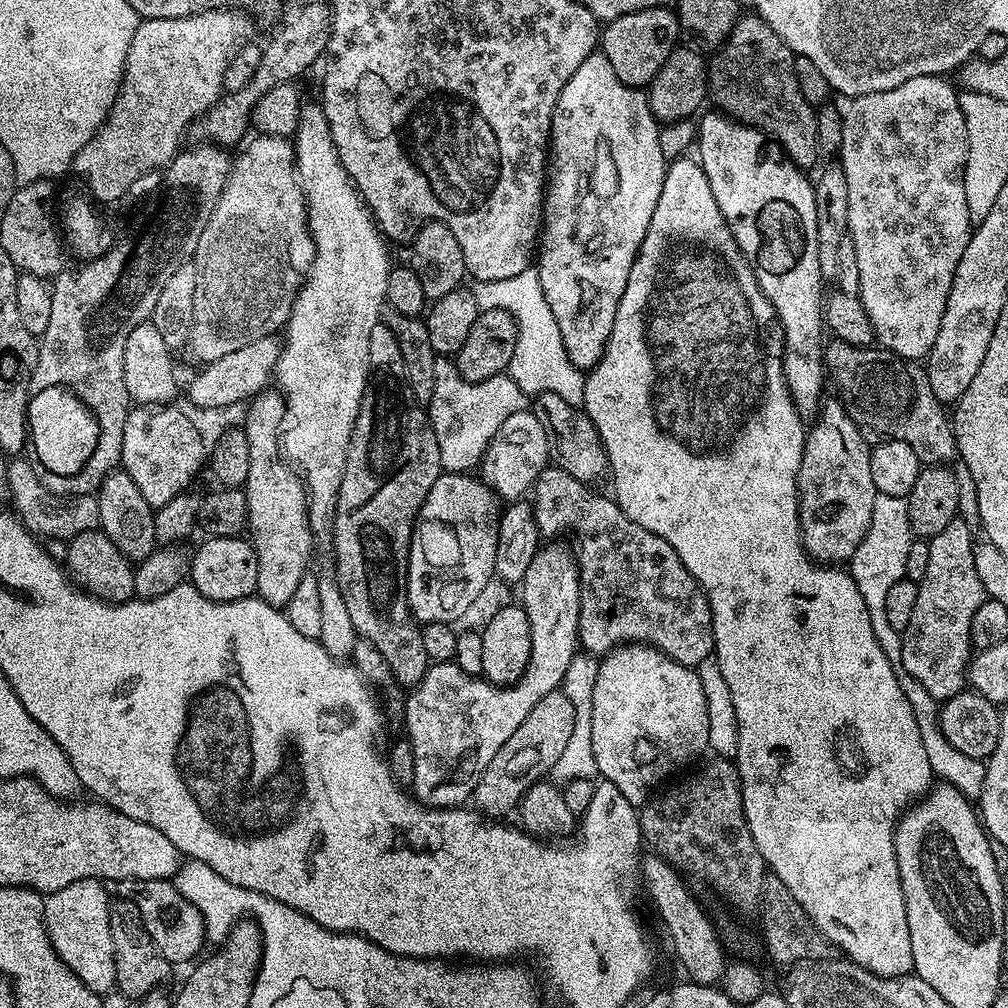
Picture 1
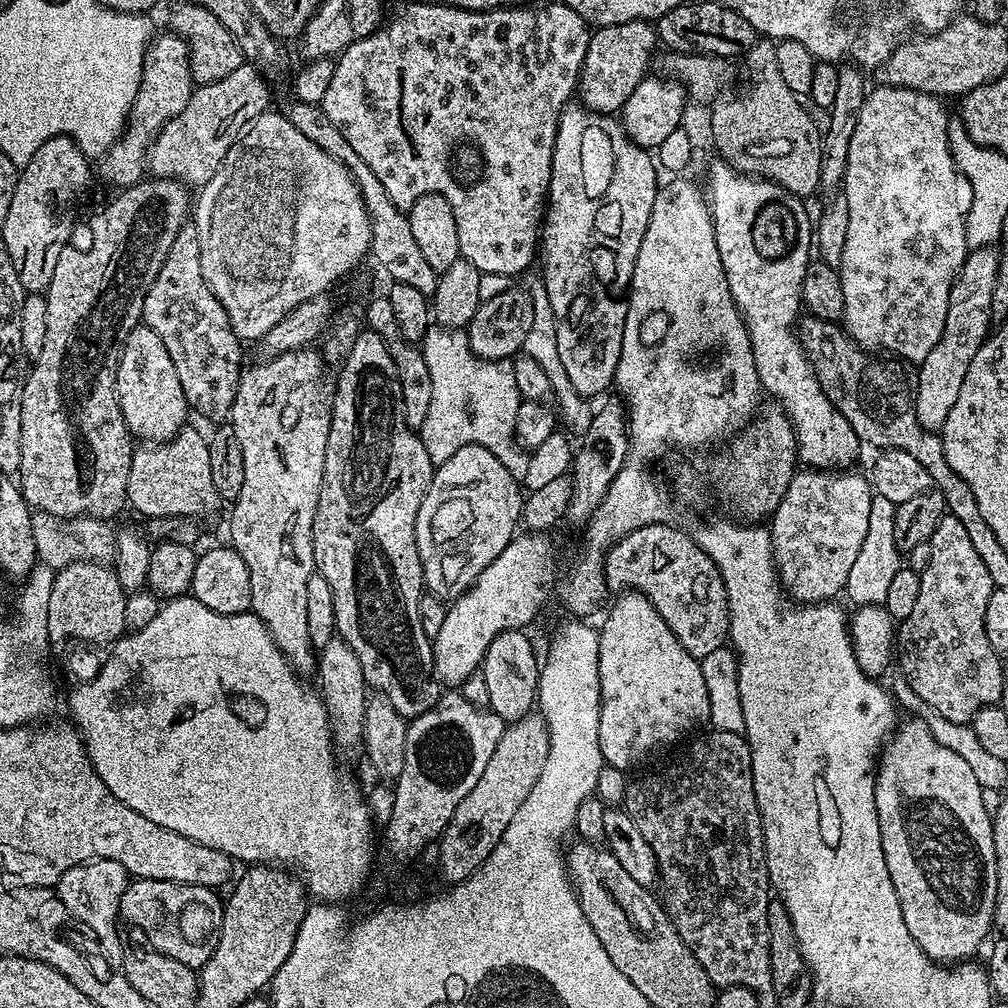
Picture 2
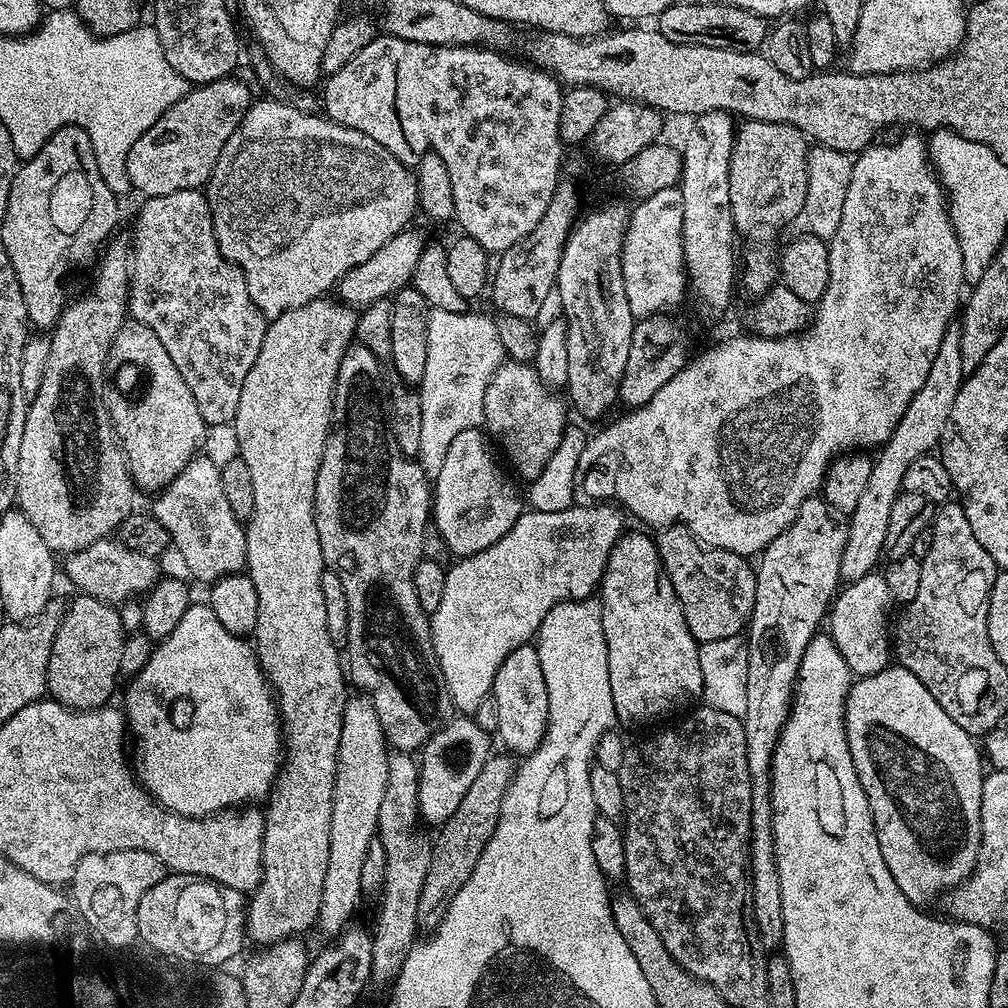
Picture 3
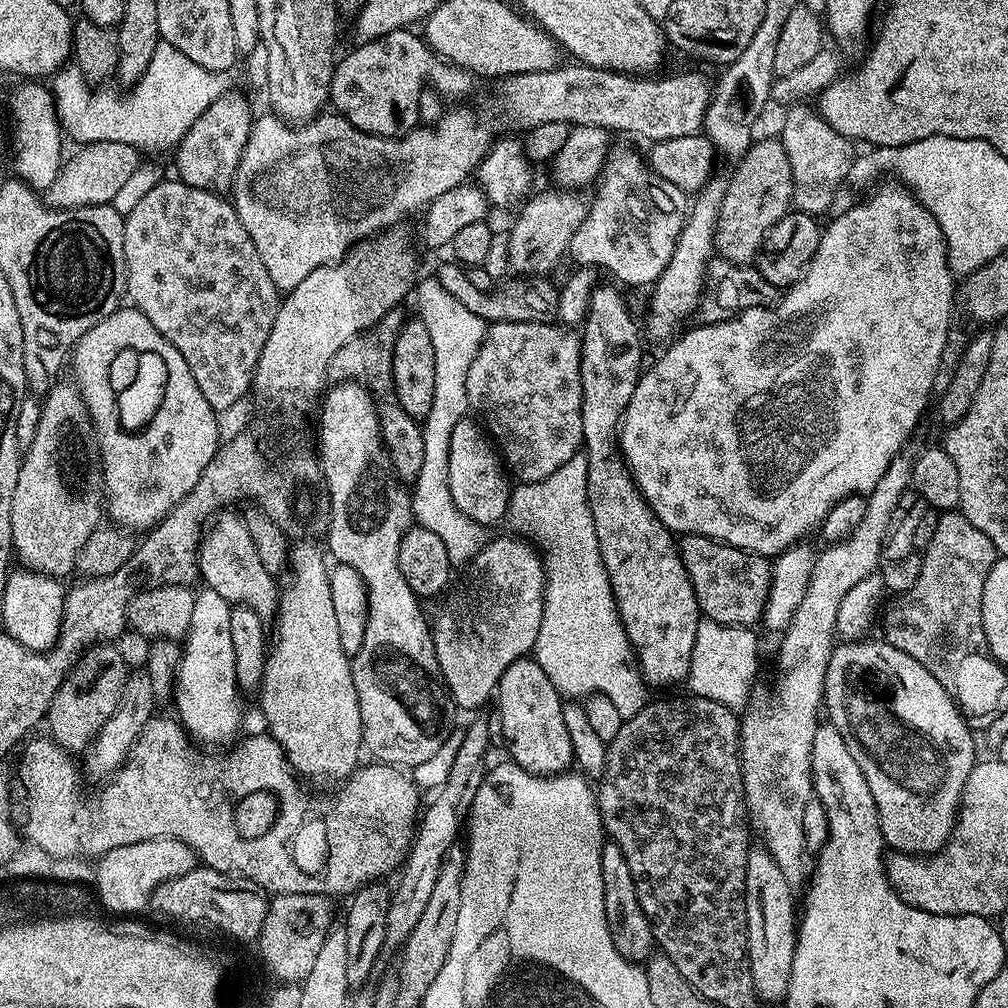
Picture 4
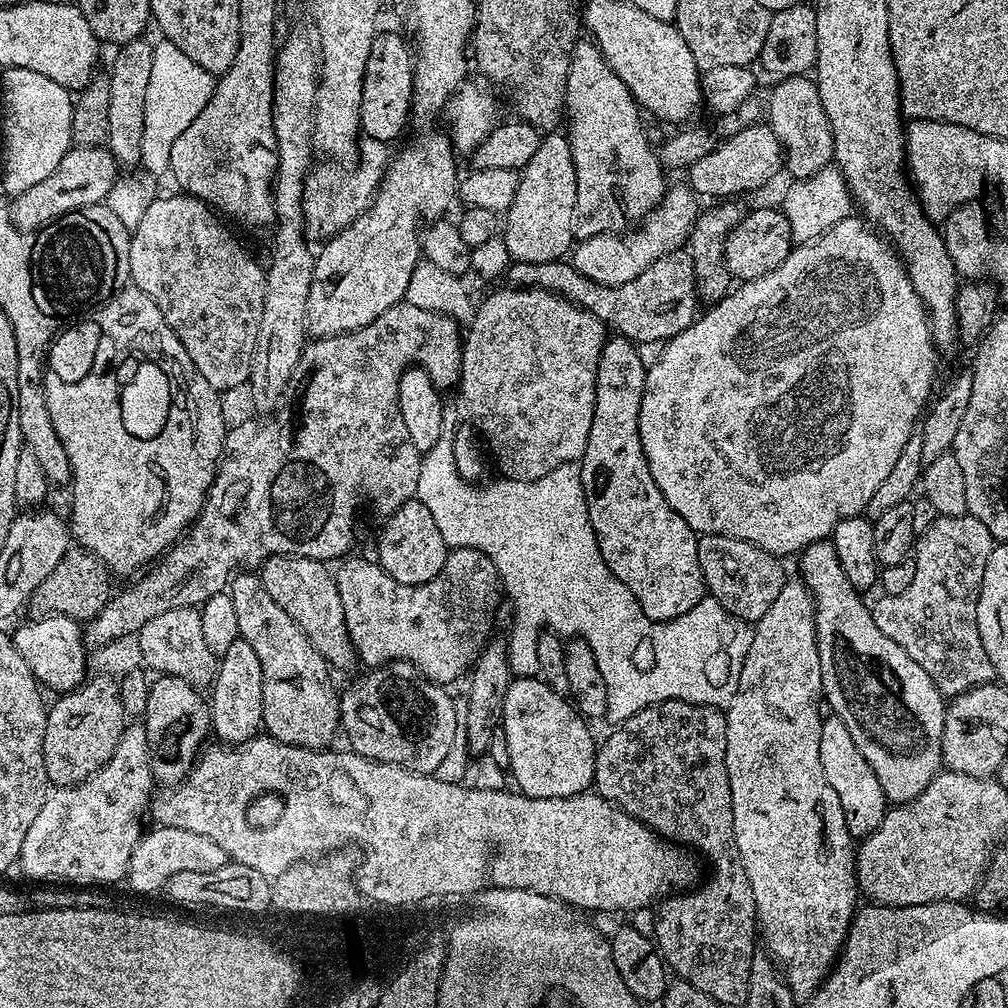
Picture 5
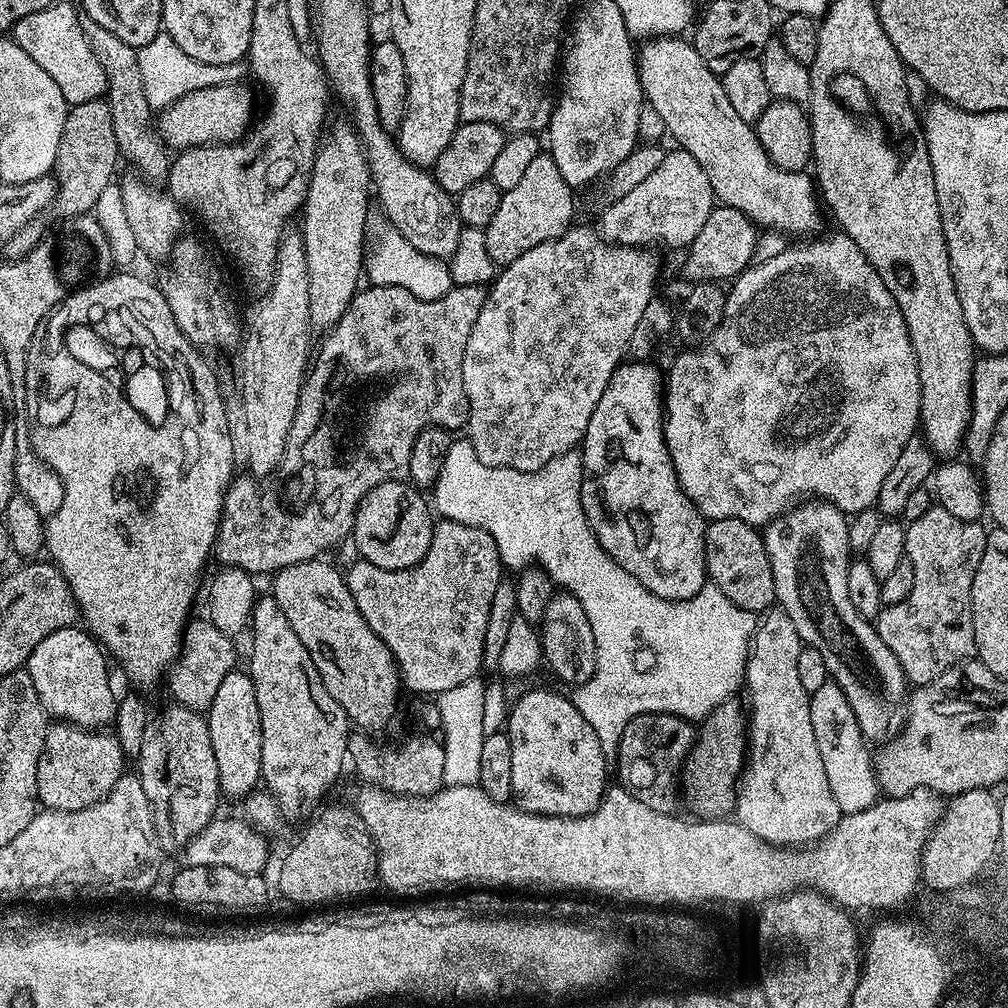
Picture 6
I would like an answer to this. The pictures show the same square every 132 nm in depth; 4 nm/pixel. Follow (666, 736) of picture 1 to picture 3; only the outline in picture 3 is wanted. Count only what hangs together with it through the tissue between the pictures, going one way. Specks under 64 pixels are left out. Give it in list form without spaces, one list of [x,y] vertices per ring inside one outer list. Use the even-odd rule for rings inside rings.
[[[625,531],[610,550],[598,589],[612,697],[621,721],[664,716],[704,691],[700,644],[686,626],[678,594],[674,594],[674,586],[664,573],[655,539],[644,532]]]

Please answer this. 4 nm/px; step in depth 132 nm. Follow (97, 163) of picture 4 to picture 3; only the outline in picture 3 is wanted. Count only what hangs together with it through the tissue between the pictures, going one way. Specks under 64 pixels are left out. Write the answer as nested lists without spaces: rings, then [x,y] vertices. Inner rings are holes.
[[[236,79],[195,85],[181,100],[174,102],[174,106],[170,106],[134,146],[130,146],[126,180],[141,192],[141,197],[174,194],[174,190],[203,189],[207,185],[230,134],[234,134],[254,103],[247,86]]]

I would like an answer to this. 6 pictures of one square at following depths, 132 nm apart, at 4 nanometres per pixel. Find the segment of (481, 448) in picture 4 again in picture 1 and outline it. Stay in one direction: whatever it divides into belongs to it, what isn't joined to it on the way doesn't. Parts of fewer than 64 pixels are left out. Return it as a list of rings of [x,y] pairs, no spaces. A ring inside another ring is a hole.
[[[444,472],[434,482],[434,486],[430,486],[430,494],[426,494],[426,502],[420,508],[416,527],[412,529],[412,545],[408,551],[406,594],[413,620],[421,625],[456,622],[479,598],[480,591],[494,580],[501,511],[492,489],[475,475]]]

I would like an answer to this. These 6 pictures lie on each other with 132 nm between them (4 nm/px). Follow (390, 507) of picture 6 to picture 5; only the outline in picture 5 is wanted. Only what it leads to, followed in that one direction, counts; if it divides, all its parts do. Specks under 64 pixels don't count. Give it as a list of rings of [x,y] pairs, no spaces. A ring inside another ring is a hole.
[[[408,500],[400,509],[389,515],[387,520],[388,522],[385,524],[378,540],[378,554],[376,554],[377,563],[383,571],[403,585],[422,585],[436,577],[439,570],[442,570],[442,566],[445,565],[450,549],[445,539],[442,538],[442,534],[439,533],[430,510],[427,510],[420,500]]]

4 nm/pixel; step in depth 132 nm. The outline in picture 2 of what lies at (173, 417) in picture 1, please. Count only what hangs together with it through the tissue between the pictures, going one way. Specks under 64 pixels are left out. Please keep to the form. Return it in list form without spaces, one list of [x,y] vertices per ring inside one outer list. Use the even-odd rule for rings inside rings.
[[[185,426],[172,440],[137,447],[130,462],[126,494],[130,508],[132,504],[133,510],[147,519],[190,516],[202,520],[202,517],[212,515],[221,498],[214,490],[214,477],[210,474],[210,450],[205,433]]]

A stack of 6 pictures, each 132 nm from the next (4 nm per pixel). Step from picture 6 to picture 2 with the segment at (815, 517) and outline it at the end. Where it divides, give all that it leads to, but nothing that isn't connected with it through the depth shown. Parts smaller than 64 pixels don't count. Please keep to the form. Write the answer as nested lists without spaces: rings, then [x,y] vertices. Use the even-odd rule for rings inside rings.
[[[908,718],[904,724],[893,731],[890,739],[881,748],[876,765],[876,789],[874,790],[874,802],[876,803],[876,817],[878,818],[878,830],[882,834],[882,854],[886,858],[886,870],[890,870],[890,882],[894,886],[894,894],[898,894],[898,906],[902,906],[902,918],[906,918],[906,930],[922,946],[922,950],[932,960],[945,966],[955,965],[957,962],[968,962],[980,948],[980,943],[988,936],[988,931],[993,931],[996,918],[996,891],[998,890],[998,874],[996,873],[996,851],[994,850],[994,834],[992,822],[994,819],[990,808],[984,805],[986,789],[974,778],[969,763],[950,750],[936,742],[933,734],[924,724],[923,719]]]

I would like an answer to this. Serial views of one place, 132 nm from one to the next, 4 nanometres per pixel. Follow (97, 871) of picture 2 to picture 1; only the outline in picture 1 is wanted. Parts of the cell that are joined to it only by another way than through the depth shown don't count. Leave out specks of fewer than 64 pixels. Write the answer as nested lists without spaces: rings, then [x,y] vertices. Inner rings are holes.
[[[86,878],[78,882],[70,882],[70,886],[51,893],[44,902],[44,925],[58,958],[84,985],[101,994],[107,994],[116,988],[114,942],[110,942],[110,922],[108,921],[110,895],[108,896],[104,888],[107,887],[101,881]]]

